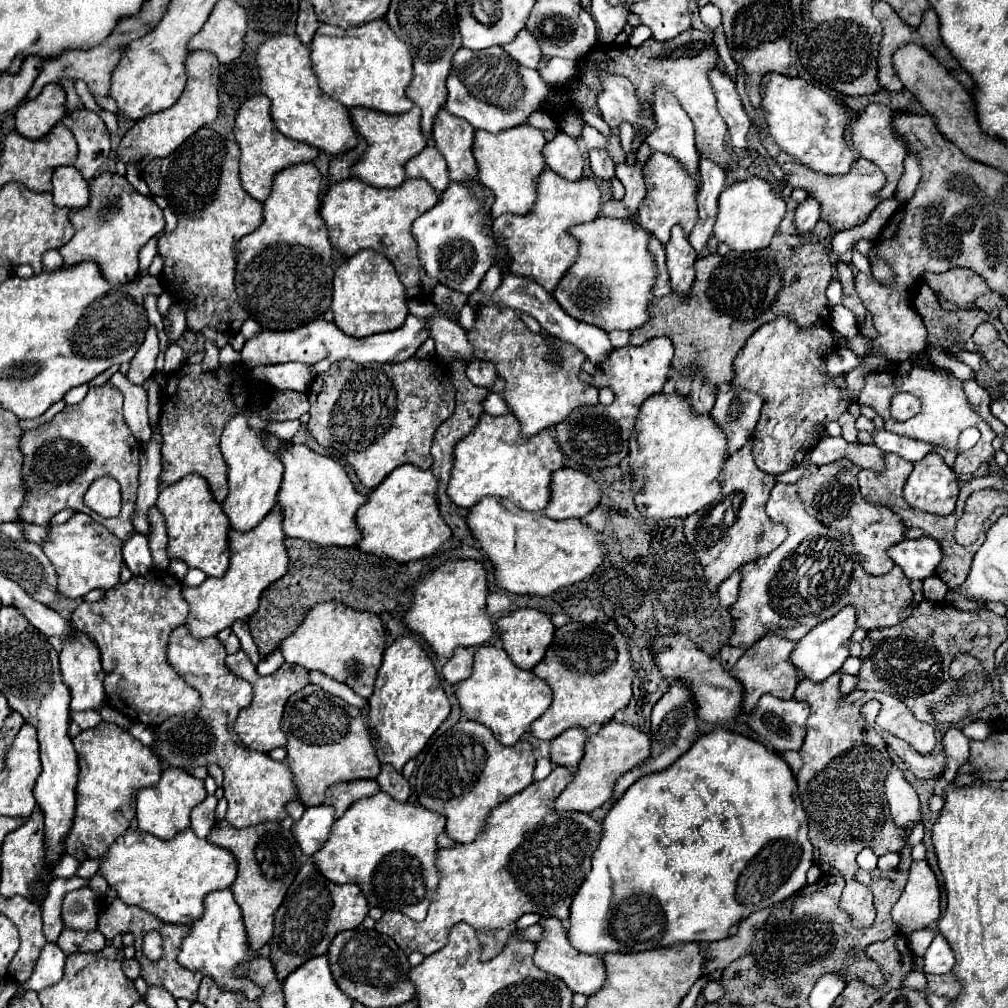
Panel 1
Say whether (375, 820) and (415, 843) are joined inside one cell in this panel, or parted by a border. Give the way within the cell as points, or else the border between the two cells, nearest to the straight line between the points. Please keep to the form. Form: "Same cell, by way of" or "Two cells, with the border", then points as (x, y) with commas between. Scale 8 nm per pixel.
Same cell, by way of (399, 825)

